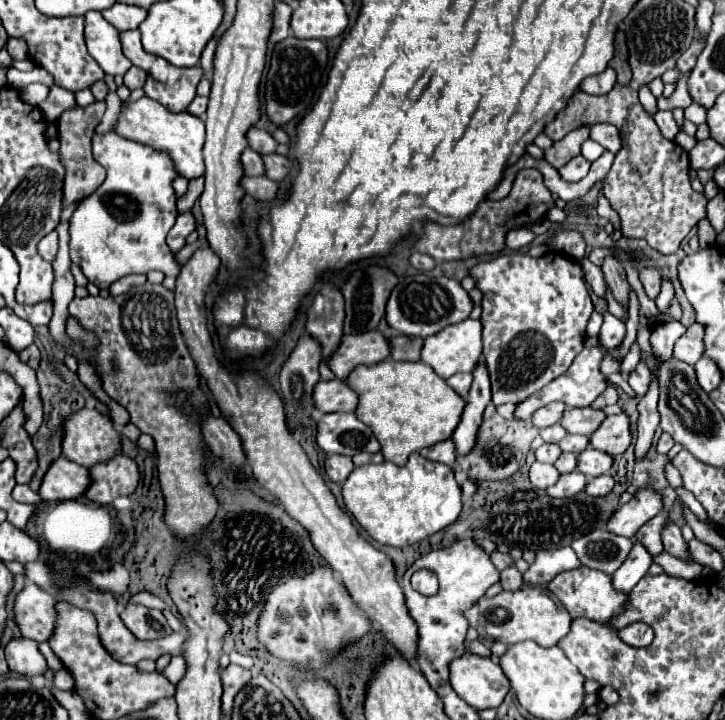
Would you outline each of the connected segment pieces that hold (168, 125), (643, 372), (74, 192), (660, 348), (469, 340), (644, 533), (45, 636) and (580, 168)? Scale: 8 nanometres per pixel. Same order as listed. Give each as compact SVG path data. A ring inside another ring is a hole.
M143 96L137 102L131 102L125 108L121 108L115 132L129 140L147 144L157 152L167 152L171 156L171 162L175 164L175 172L187 180L201 178L205 172L205 164L203 164L205 124L201 118L191 116L189 112L179 112L179 114L169 112L159 102Z
M639 362L637 368L635 368L635 370L629 374L629 378L627 378L629 386L637 392L637 396L643 396L643 394L647 392L649 380L651 380L651 372L649 372L647 364L643 364L643 362Z
M95 102L85 108L79 106L79 108L67 110L57 120L59 140L61 140L59 154L61 154L63 166L67 168L67 176L65 176L65 184L63 184L63 204L65 206L89 196L105 180L105 168L101 164L97 164L95 158L91 156L91 136L95 134L95 128L101 122L103 114L105 114L105 102Z
M669 322L665 326L651 328L651 346L655 356L661 356L663 360L671 358L675 340L685 332L685 326L681 322Z
M463 320L447 326L443 332L427 336L421 360L429 364L441 378L457 372L473 372L481 358L481 322Z
M657 514L655 518L651 518L647 524L643 524L639 530L637 530L637 540L641 540L645 544L645 548L653 554L653 556L659 556L663 552L663 540L661 540L661 532L663 528L671 524L671 520L667 518L667 514Z
M27 584L15 600L15 620L25 638L35 642L47 642L55 630L55 596L43 592L35 584Z
M575 156L575 160L569 160L567 166L559 168L559 174L567 182L579 182L581 178L585 178L589 174L589 166L591 166L591 162L587 158Z

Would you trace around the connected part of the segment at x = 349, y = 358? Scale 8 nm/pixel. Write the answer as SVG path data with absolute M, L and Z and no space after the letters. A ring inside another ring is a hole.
M365 332L355 336L343 336L339 348L331 354L331 372L335 372L335 378L345 380L349 372L359 364L377 364L389 356L389 342L387 338L377 332Z

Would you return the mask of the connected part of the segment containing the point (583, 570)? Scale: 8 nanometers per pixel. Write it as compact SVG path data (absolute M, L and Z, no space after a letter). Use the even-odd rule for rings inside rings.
M587 566L561 572L549 582L547 588L561 600L561 604L567 608L571 618L589 618L599 624L609 624L615 616L619 616L619 612L623 612L623 608L627 608L627 600L629 600L627 594L615 592L611 584L611 576L599 570L591 570Z

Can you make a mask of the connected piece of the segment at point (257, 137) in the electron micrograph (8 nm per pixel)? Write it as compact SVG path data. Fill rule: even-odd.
M251 128L247 134L249 146L259 154L275 154L277 152L277 140L263 128Z

